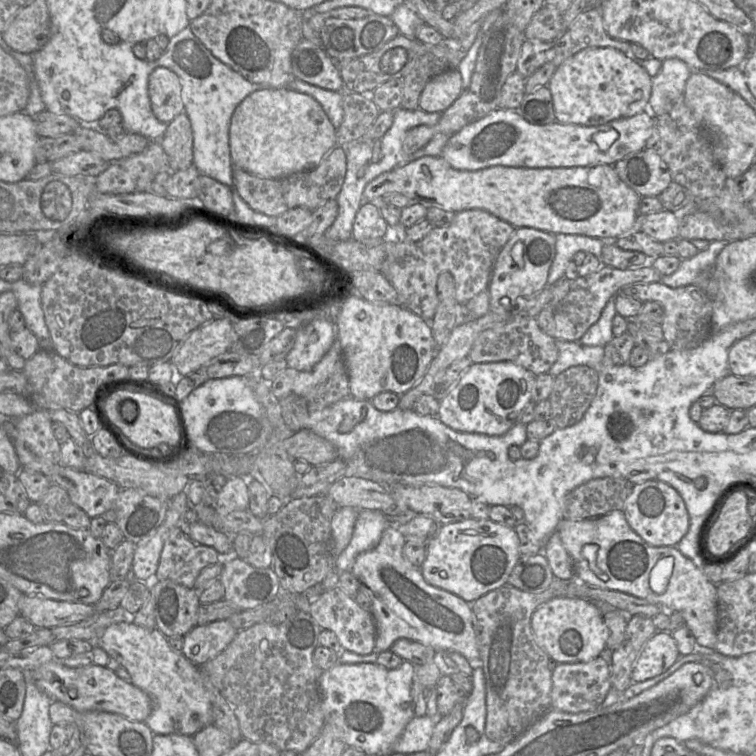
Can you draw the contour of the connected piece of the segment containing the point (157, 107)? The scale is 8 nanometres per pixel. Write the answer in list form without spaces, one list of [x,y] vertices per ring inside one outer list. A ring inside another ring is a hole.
[[[155,68],[148,79],[148,94],[155,117],[166,124],[184,112],[179,77],[169,68]]]

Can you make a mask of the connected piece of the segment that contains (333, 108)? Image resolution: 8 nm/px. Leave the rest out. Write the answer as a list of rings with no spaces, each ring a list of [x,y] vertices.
[[[297,78],[290,82],[287,87],[316,99],[321,104],[334,128],[336,130],[339,128],[344,116],[343,92],[326,90]]]

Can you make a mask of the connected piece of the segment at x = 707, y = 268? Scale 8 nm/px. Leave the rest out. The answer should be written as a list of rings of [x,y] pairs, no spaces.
[[[711,241],[706,249],[698,251],[691,258],[682,259],[677,270],[670,275],[663,275],[660,282],[673,288],[696,285],[705,290],[709,274],[725,244],[723,241]]]

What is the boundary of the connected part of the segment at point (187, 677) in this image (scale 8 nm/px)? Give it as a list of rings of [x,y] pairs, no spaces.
[[[131,621],[112,624],[102,631],[96,644],[127,670],[134,686],[151,698],[152,710],[144,723],[153,734],[192,737],[212,724],[211,699],[203,684],[201,670],[181,652],[174,651],[167,637],[156,627],[146,629]]]

